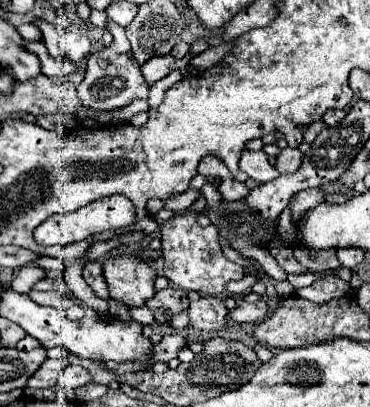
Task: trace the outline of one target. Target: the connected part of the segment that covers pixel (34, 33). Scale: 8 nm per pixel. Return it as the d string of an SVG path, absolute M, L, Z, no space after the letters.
M32 23L20 25L20 27L18 27L18 33L20 33L24 39L28 39L28 41L42 41L40 29L38 29L36 25L32 25Z

